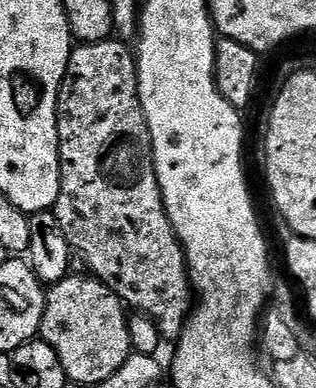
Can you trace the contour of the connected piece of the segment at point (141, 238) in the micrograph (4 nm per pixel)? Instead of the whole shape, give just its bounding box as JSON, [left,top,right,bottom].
[54,39,194,343]

